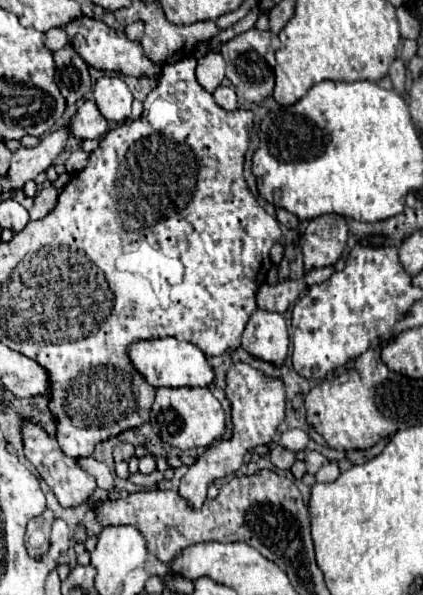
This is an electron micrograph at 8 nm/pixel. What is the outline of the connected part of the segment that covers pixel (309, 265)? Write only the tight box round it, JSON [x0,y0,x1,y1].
[303,215,347,271]

